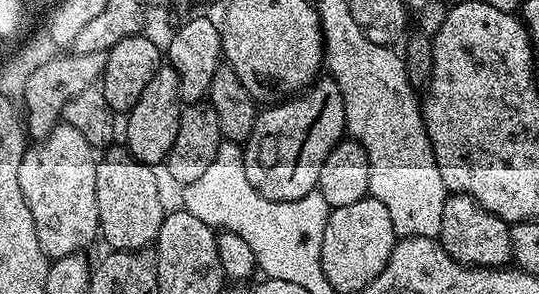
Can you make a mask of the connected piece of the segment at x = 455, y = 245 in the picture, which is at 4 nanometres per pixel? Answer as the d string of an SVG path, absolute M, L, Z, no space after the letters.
M448 194L441 213L439 243L463 267L505 267L512 262L511 227L501 217L489 213L473 197Z

